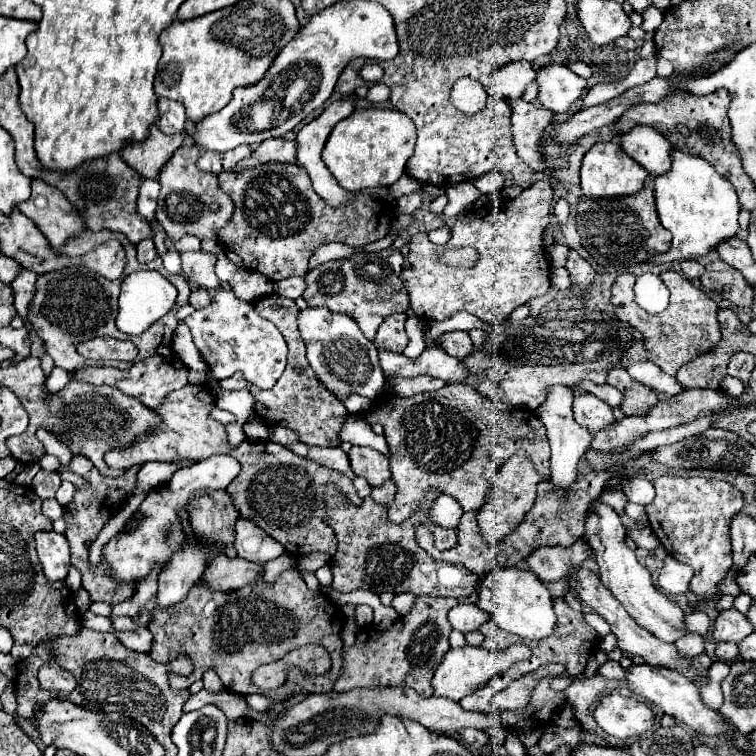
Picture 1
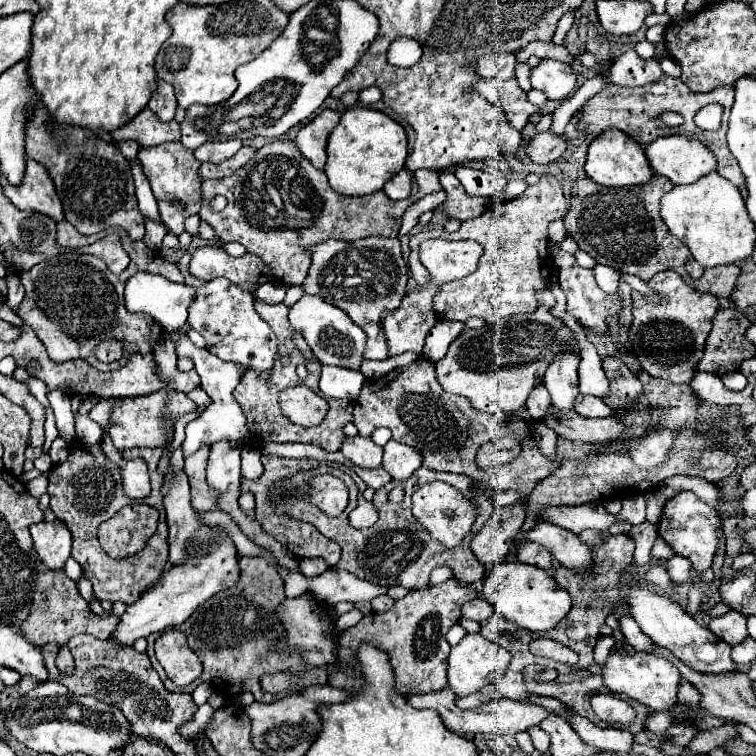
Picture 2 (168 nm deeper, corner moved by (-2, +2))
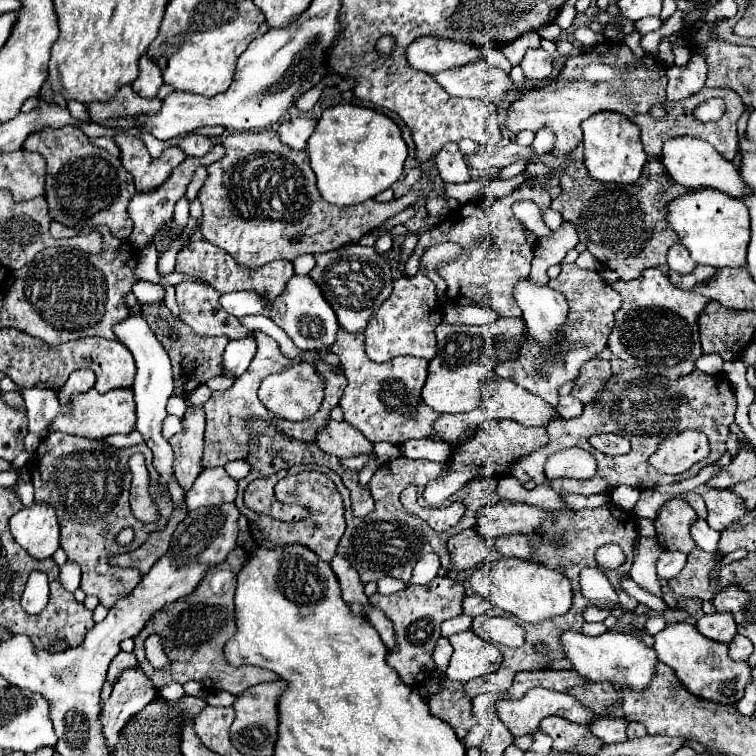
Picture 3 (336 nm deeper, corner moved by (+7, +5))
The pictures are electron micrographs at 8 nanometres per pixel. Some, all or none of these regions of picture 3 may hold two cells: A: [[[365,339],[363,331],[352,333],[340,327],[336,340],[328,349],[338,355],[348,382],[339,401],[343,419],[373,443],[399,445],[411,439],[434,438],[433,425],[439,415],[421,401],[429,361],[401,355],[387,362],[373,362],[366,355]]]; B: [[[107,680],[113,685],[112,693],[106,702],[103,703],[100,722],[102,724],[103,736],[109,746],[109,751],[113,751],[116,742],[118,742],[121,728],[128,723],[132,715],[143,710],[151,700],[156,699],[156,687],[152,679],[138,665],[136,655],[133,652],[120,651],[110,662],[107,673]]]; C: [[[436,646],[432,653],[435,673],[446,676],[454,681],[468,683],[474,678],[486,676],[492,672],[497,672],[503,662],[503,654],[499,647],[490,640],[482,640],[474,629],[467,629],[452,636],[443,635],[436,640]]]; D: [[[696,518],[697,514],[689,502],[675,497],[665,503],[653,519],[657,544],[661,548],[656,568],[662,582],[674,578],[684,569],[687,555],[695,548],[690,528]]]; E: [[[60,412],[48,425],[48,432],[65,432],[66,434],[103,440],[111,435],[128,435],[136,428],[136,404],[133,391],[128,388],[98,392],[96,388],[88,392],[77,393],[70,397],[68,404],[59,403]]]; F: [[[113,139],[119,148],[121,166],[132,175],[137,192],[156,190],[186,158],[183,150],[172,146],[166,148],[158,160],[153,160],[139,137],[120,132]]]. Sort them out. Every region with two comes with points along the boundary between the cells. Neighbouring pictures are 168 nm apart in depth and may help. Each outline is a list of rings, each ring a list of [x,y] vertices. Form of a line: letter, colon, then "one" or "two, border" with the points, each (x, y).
A: one
B: two, border (137, 665), (124, 668), (113, 684)
C: two, border (449, 638), (448, 641), (453, 651), (446, 671)
D: two, border (661, 549), (680, 549), (686, 555)
E: one
F: one

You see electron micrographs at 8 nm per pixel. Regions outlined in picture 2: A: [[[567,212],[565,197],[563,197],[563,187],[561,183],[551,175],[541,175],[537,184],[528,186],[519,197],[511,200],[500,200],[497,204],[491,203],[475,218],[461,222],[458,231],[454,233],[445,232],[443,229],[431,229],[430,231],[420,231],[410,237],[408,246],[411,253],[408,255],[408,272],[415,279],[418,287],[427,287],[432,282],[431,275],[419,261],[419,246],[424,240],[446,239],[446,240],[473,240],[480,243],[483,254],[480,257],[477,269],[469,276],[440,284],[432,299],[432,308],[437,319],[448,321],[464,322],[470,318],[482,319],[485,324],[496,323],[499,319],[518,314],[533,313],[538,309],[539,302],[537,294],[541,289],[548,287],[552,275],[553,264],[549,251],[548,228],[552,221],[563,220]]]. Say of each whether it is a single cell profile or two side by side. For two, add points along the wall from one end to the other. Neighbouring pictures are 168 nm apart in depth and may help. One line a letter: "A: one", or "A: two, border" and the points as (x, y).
A: one

